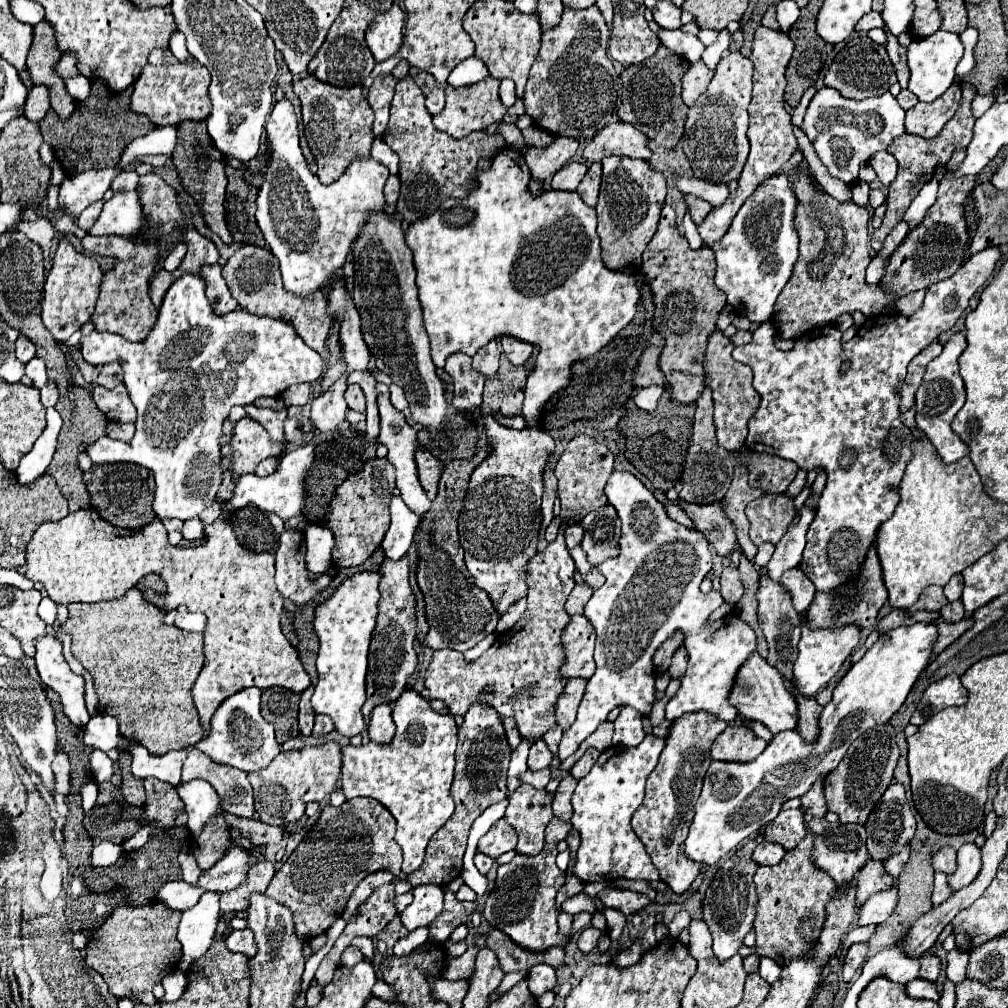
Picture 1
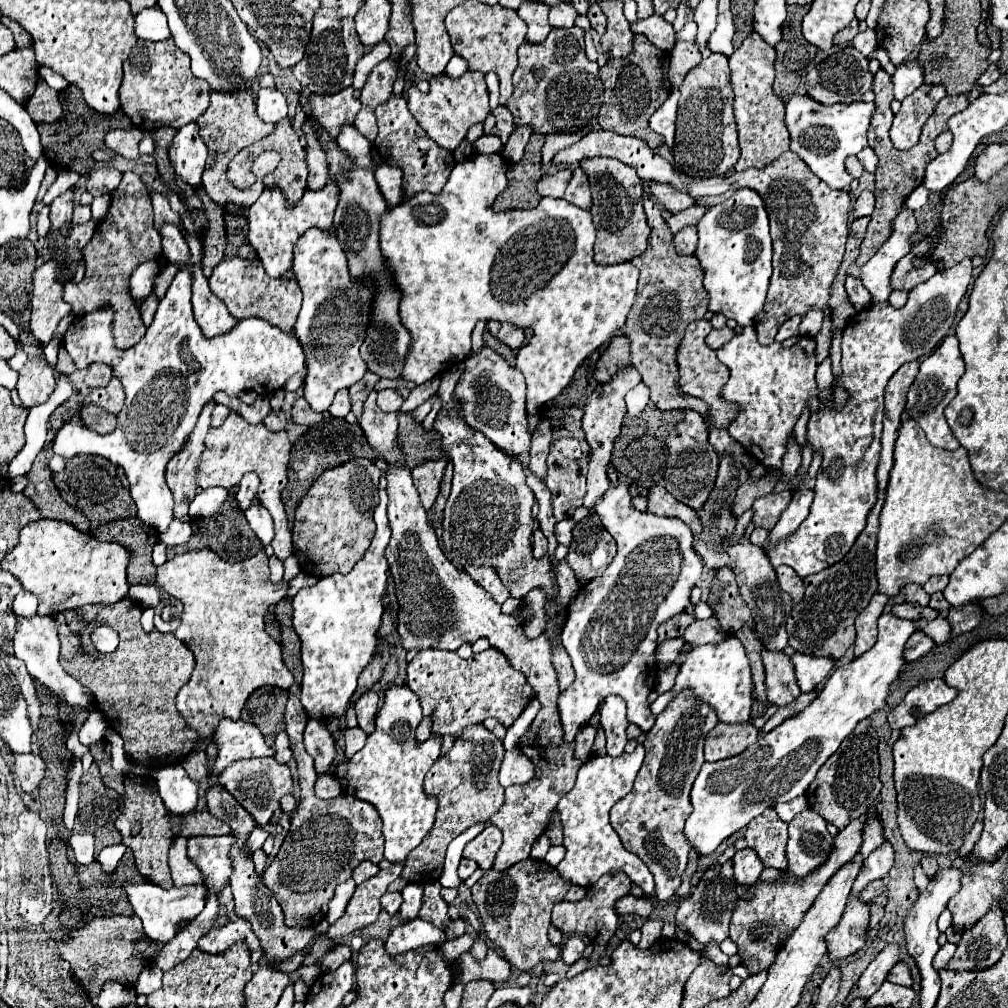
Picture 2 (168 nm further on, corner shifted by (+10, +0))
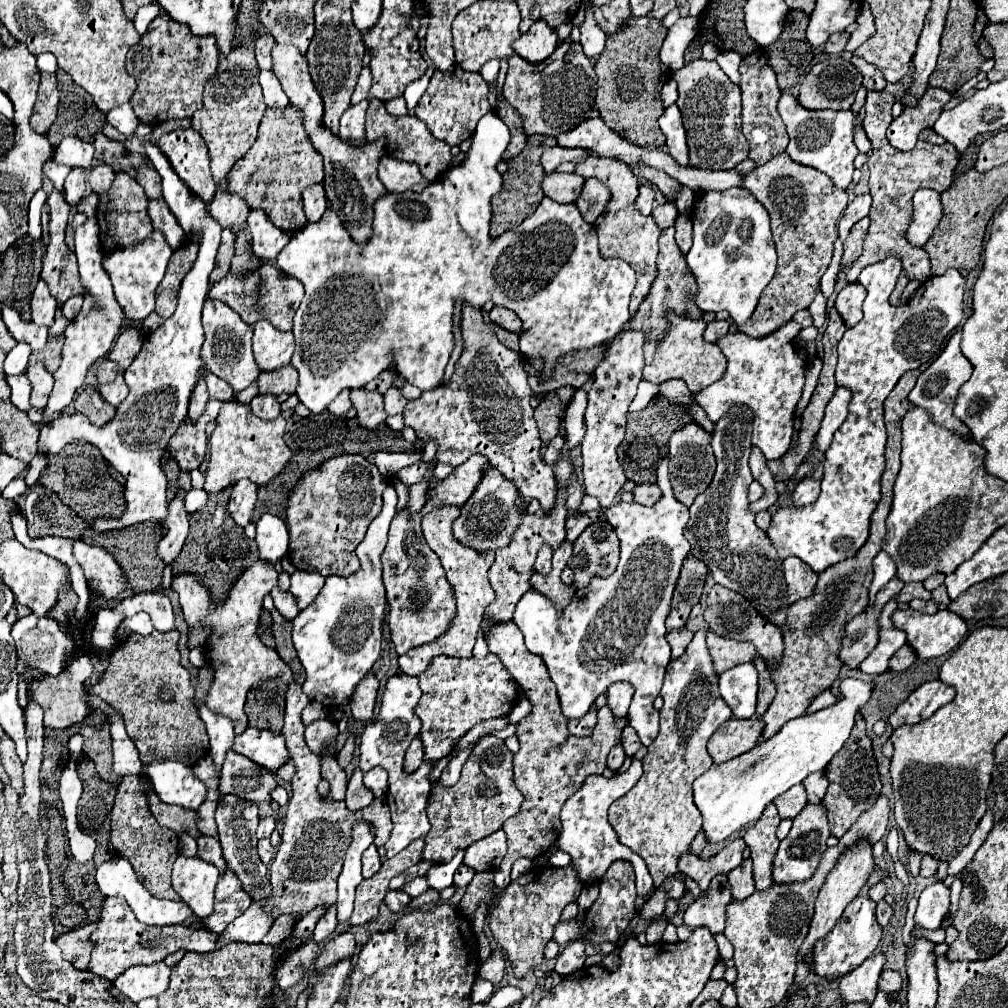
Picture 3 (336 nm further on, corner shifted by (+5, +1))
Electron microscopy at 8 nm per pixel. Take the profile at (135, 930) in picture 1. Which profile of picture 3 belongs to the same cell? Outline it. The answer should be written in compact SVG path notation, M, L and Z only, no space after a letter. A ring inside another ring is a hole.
M86 924L82 928L70 930L70 932L62 934L60 938L56 938L56 944L62 950L62 958L72 962L74 968L78 968L78 970L86 970L90 964L90 954L94 950L90 936L94 930L96 930L96 924Z

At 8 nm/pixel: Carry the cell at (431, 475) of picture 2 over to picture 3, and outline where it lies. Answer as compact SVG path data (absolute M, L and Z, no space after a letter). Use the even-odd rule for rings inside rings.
M474 454L464 464L456 466L452 474L446 476L444 480L434 480L432 476L428 480L428 500L421 510L422 513L427 514L450 504L462 506L478 486L478 478L482 478L484 466L486 466L486 458L482 454Z

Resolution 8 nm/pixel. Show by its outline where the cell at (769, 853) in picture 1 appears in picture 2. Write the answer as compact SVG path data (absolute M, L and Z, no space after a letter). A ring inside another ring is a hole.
M747 847L747 849L735 853L733 869L735 869L735 881L739 885L747 887L747 885L753 885L759 879L763 865L761 865L761 859L757 857L757 853L753 853L753 849Z

